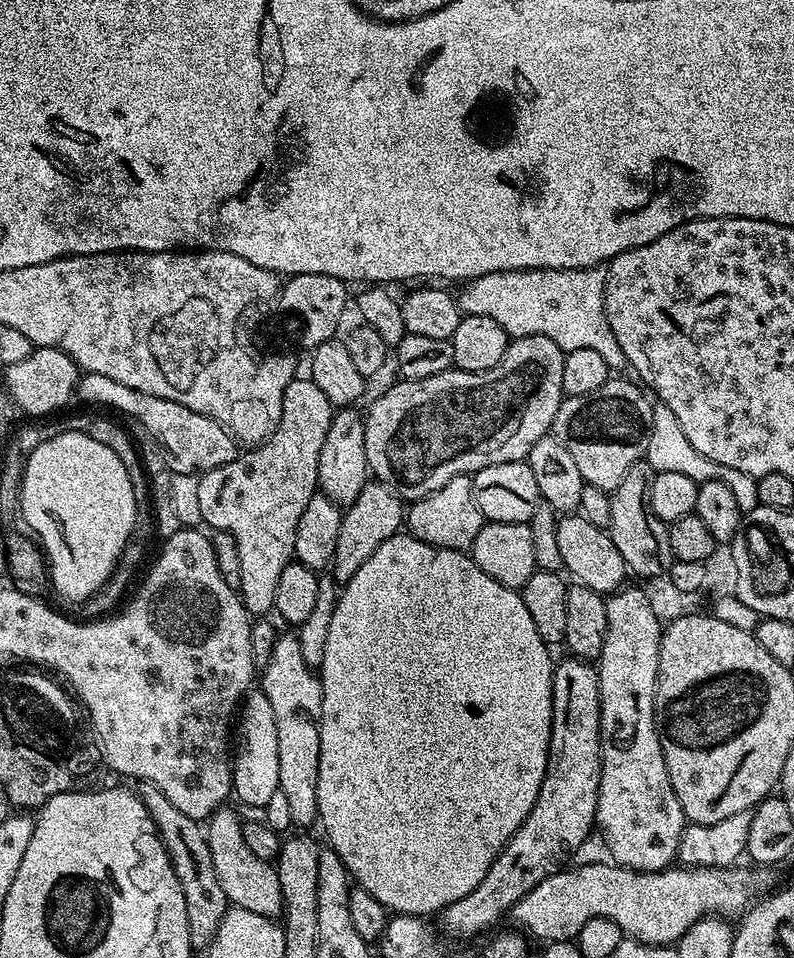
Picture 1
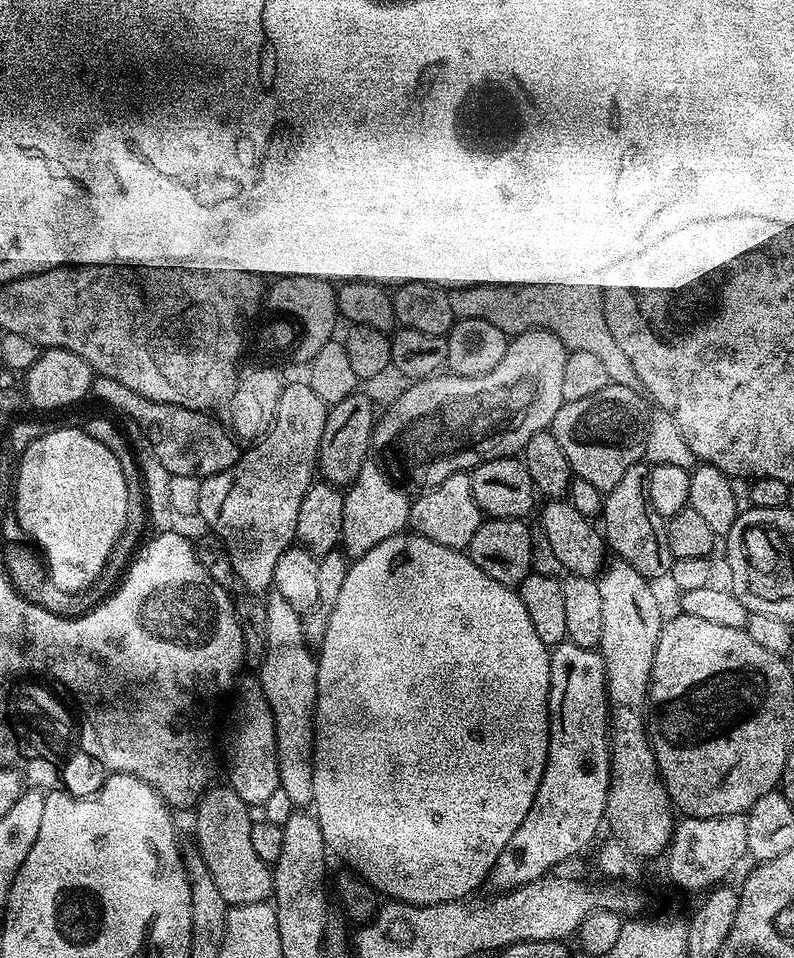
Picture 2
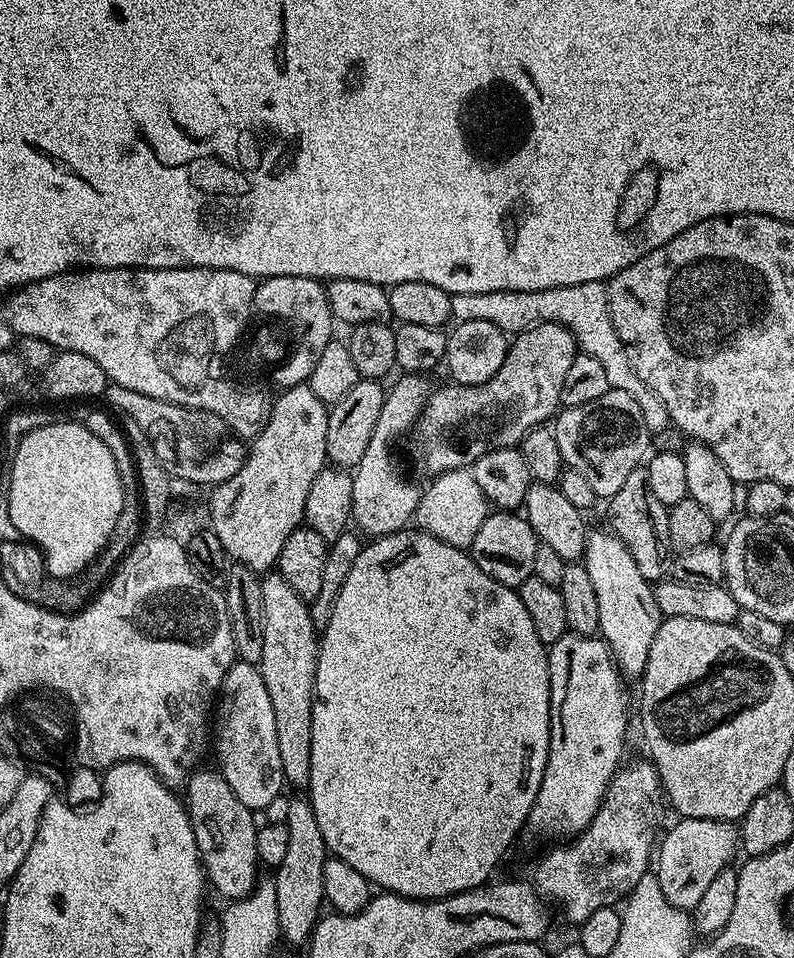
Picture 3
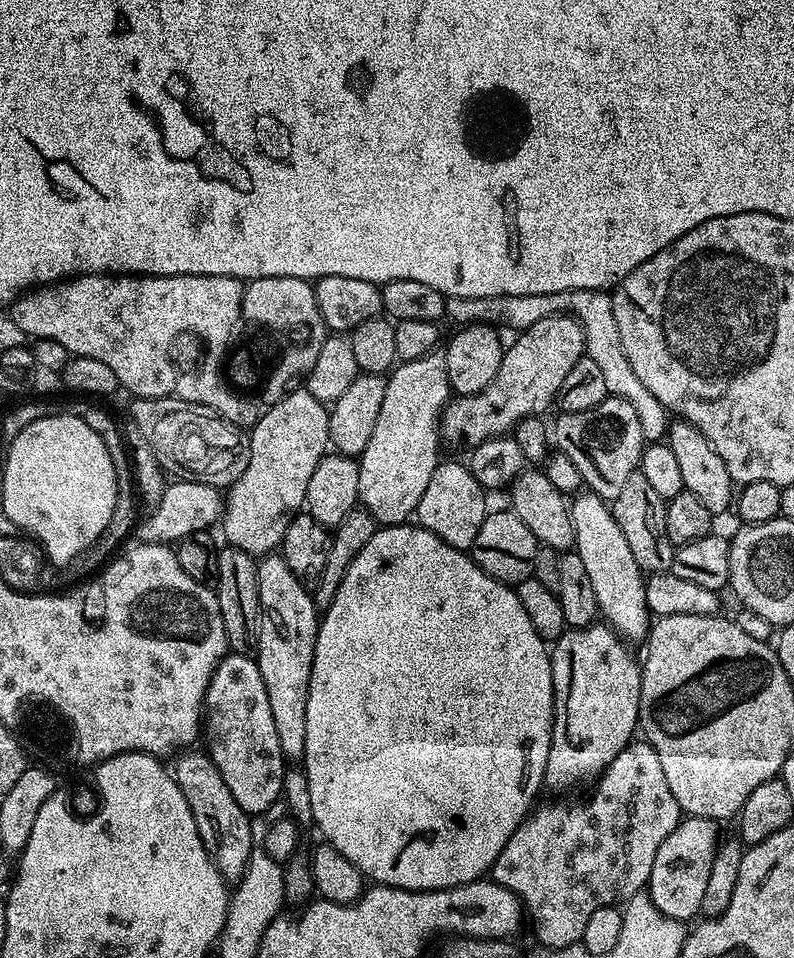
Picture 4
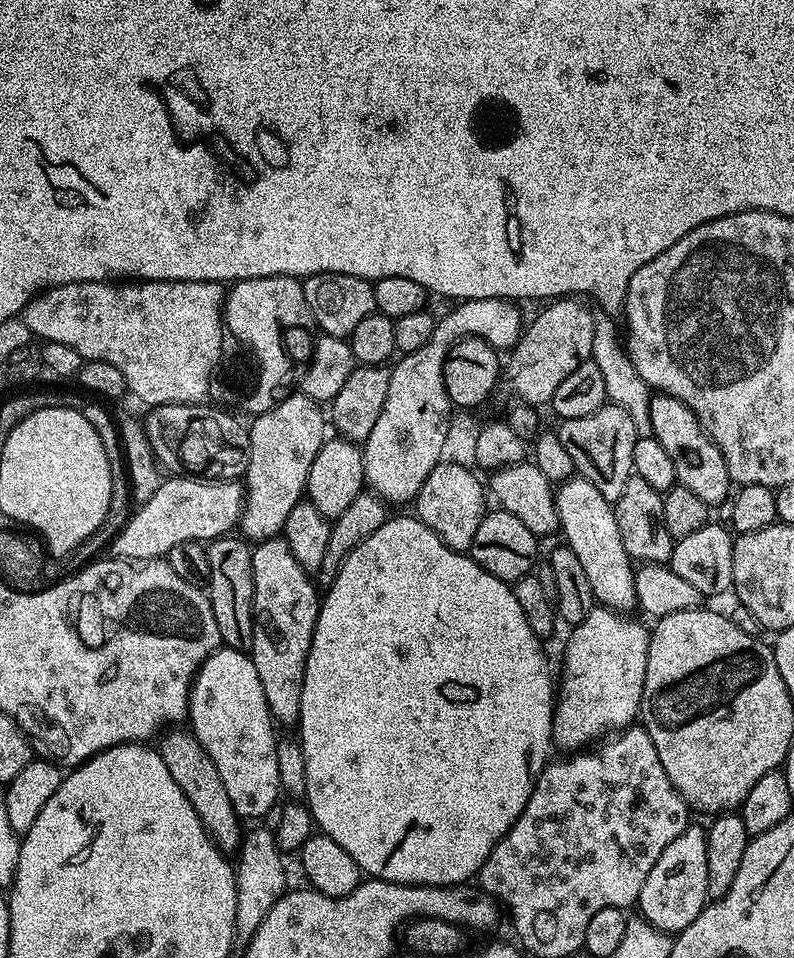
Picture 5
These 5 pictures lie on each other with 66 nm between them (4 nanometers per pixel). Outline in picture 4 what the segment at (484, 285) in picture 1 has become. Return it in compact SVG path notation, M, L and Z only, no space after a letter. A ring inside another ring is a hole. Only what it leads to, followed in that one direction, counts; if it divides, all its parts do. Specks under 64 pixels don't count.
M603 288L598 290L570 290L569 292L555 292L554 294L526 294L525 296L487 296L486 298L458 298L457 296L447 297L444 301L444 310L447 319L453 320L453 325L462 326L471 322L497 322L505 320L510 327L515 330L523 330L534 326L534 322L542 322L542 318L550 318L567 314L573 316L579 322L584 331L584 351L590 358L594 358L594 363L602 370L602 375L606 381L606 390L618 398L626 398L628 386L638 386L642 382L638 374L630 366L630 361L626 358L626 350L622 350L622 338L618 338L618 321L614 319L614 306L612 297Z

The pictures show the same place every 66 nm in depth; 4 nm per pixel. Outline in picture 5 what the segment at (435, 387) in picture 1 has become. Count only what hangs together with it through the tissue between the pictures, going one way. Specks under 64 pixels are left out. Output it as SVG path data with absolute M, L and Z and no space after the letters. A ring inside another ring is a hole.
M556 298L551 301L532 321L527 321L526 327L521 331L520 340L507 353L506 356L506 380L508 376L508 388L523 403L533 406L547 405L551 401L554 390L569 376L569 374L582 366L582 362L591 360L592 347L594 346L594 326L596 320L592 312L580 298Z

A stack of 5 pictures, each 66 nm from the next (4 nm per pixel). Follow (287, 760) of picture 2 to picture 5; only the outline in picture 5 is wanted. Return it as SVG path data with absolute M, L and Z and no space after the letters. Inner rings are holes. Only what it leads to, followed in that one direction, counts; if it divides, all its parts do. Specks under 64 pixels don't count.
M282 538L261 540L252 548L252 573L254 646L250 655L254 670L258 670L262 690L266 690L266 702L273 721L277 725L295 725L300 719L306 658L310 654L321 597L313 577L298 566L294 554L290 554L290 546Z

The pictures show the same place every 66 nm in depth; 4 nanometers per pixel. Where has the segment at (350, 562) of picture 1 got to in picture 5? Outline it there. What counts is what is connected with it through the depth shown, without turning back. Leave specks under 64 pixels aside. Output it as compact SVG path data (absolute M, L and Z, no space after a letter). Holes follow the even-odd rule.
M465 300L452 307L456 308L437 319L426 346L403 353L391 365L390 390L386 390L382 414L370 430L370 438L362 442L365 485L392 506L415 501L430 470L441 463L448 419L454 413L444 385L444 363L452 347L467 336L478 336L497 350L511 350L520 340L522 320L520 324L519 307L511 300Z

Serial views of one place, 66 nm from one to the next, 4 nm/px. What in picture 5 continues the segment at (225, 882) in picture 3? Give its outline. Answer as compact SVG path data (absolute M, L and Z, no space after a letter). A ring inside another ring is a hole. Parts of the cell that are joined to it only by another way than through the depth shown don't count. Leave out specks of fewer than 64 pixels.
M184 726L169 727L159 740L158 751L166 762L166 770L170 770L174 782L182 786L182 794L190 798L190 806L194 806L198 818L202 818L202 826L208 831L208 837L219 846L221 852L235 853L242 839L242 820L236 815L230 794L226 794L226 786L214 767L214 761L210 759L210 754L206 754L206 750L202 750L202 742L198 742L193 732Z

